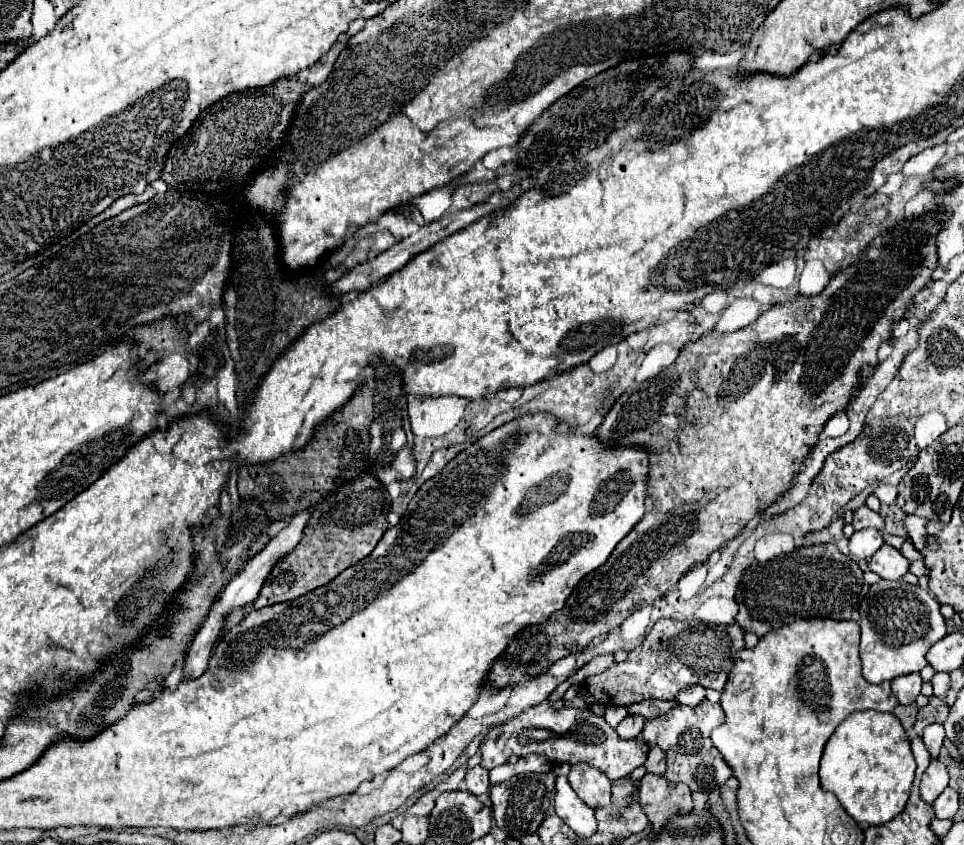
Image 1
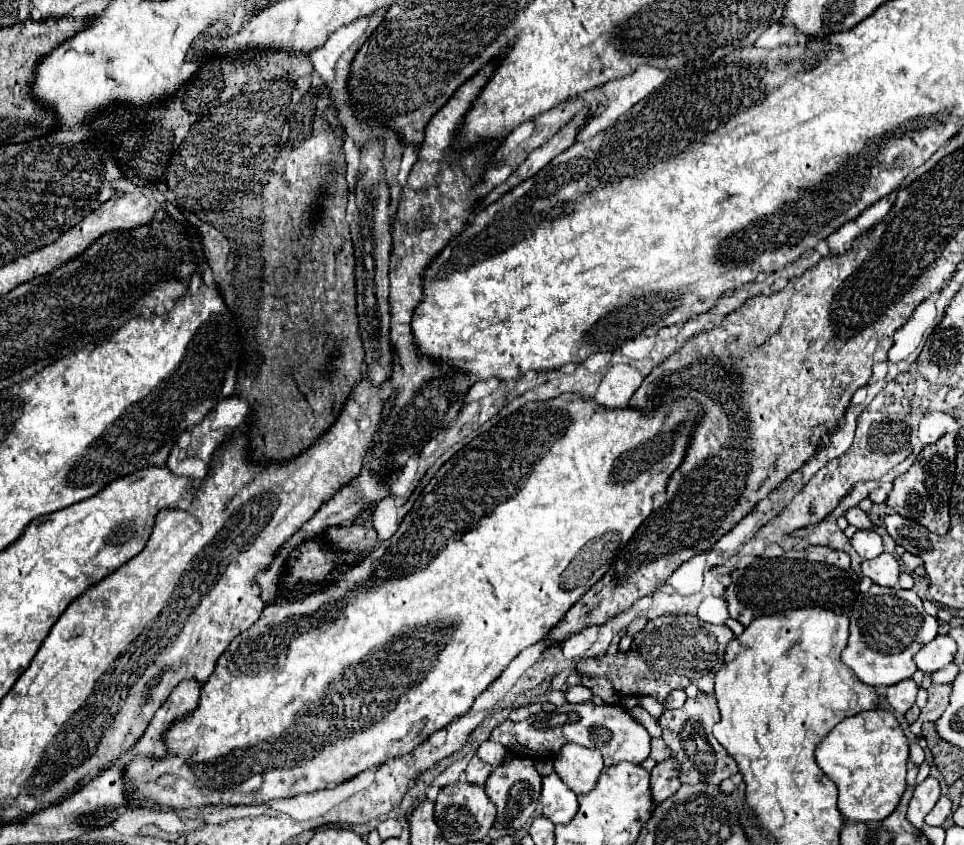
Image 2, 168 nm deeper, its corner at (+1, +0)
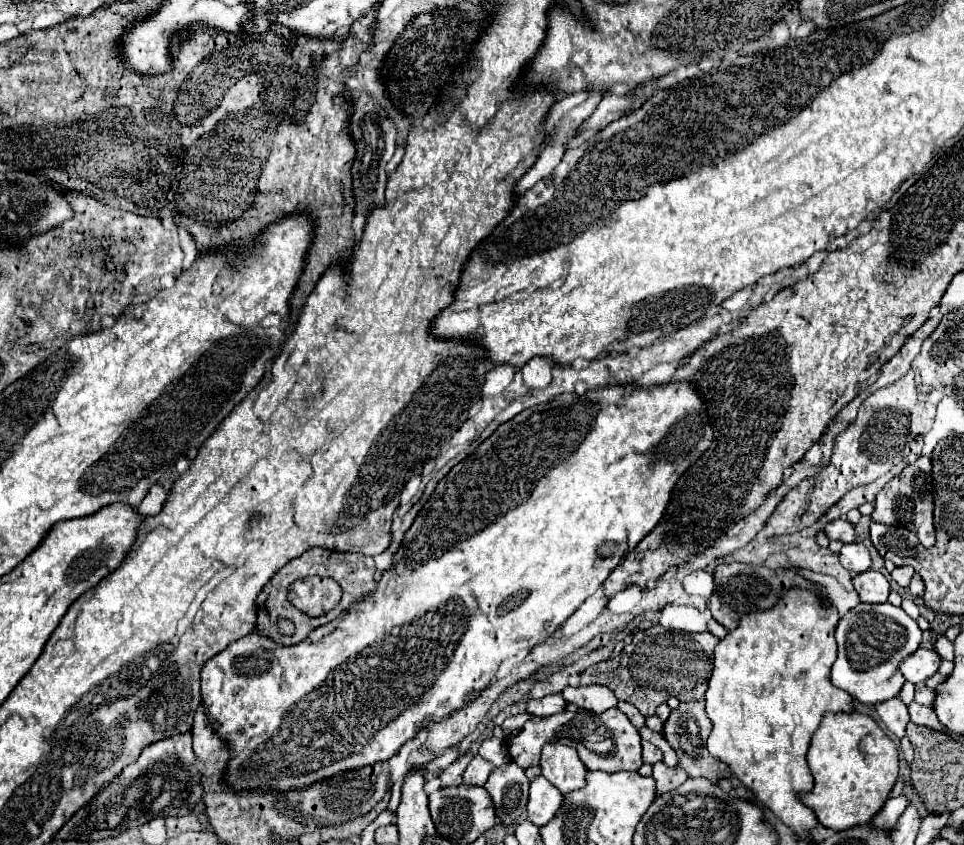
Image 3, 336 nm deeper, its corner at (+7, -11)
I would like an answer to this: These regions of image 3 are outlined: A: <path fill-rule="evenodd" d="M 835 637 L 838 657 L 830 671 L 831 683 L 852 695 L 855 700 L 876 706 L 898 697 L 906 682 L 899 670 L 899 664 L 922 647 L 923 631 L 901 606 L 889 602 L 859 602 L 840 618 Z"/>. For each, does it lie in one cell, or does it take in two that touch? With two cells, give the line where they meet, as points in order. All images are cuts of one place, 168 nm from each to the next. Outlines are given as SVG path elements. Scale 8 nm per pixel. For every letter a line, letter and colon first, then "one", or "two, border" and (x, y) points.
A: one

